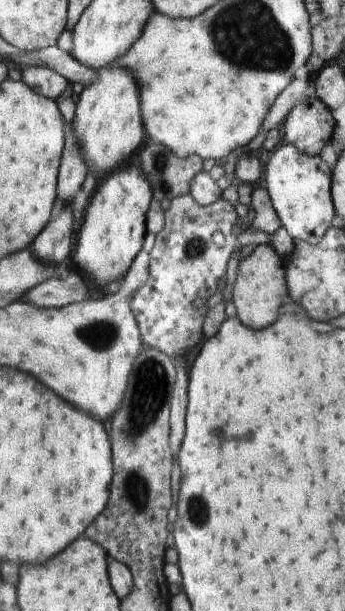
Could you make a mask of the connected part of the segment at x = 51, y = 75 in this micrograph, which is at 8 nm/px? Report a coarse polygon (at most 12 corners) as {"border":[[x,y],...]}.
{"border":[[45,66],[21,68],[39,95],[59,99],[70,81]]}

